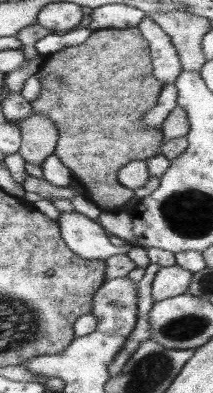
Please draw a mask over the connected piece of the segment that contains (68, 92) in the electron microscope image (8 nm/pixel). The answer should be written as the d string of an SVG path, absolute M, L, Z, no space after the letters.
M137 27L100 29L80 45L45 55L41 63L43 73L61 75L61 82L52 78L38 81L40 95L31 103L33 113L44 115L57 127L59 138L53 154L70 169L85 189L84 195L101 210L122 210L129 199L136 197L133 189L118 183L120 168L131 161L156 156L160 151L163 133L144 124L144 113L157 104L164 85L153 76L148 44Z

